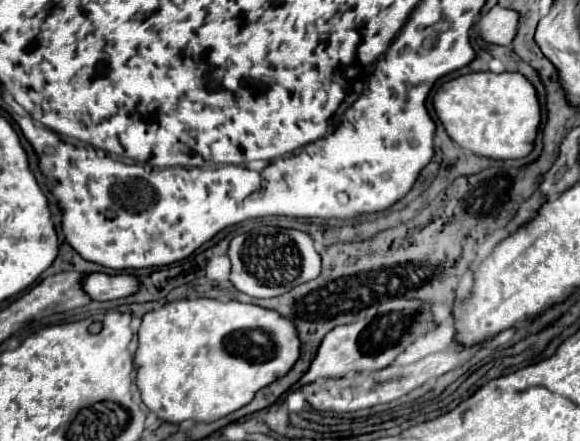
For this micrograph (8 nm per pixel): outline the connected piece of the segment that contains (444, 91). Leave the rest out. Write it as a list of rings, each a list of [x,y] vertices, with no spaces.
[[[484,71],[446,81],[434,95],[434,109],[452,141],[476,155],[500,161],[530,155],[542,119],[536,89],[522,73]]]

